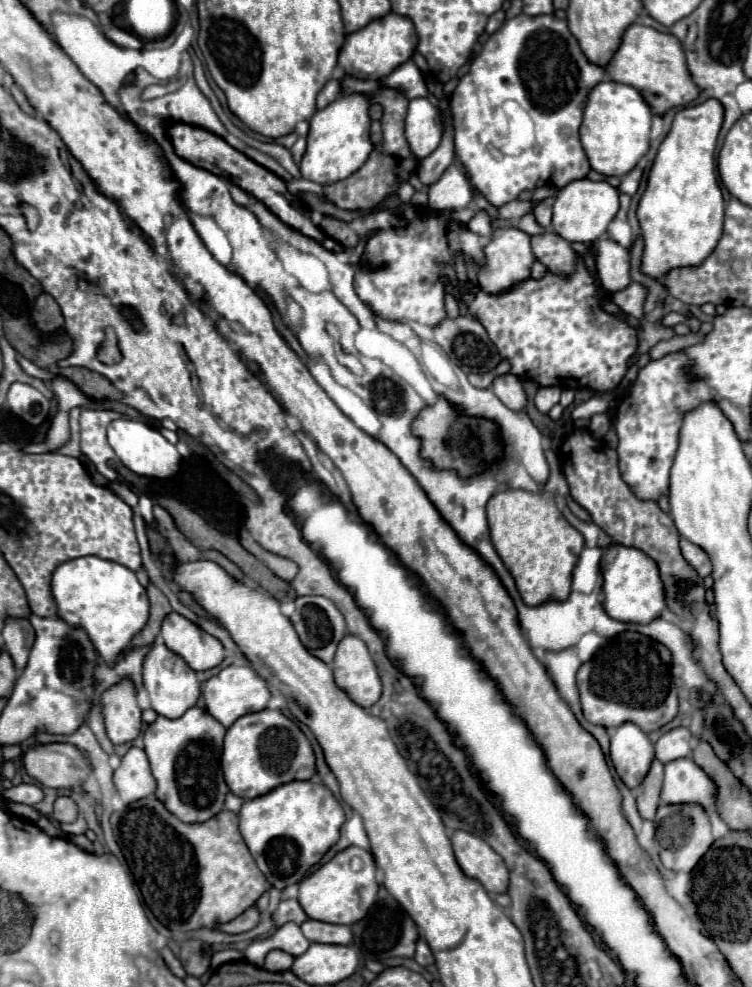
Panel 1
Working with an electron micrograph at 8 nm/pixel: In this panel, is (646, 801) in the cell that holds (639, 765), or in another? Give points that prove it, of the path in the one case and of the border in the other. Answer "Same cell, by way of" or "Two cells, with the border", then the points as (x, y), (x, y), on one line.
Two cells, with the border (633, 790), (643, 782), (643, 779), (645, 779), (646, 774), (649, 772), (653, 759), (656, 758)

